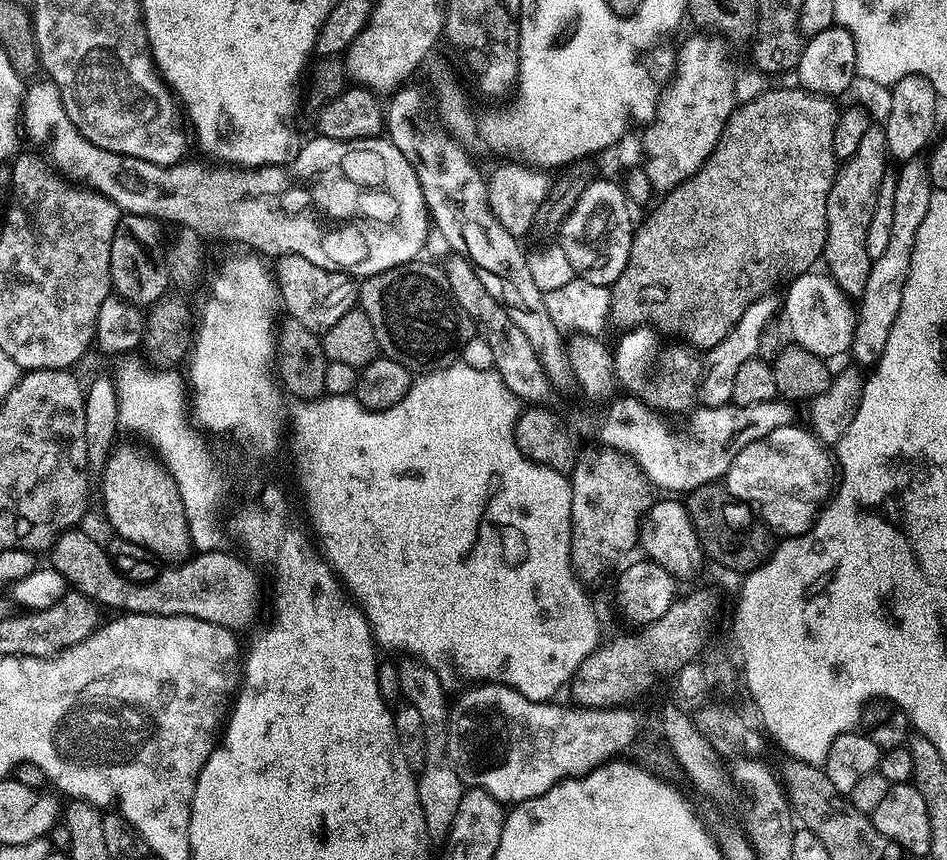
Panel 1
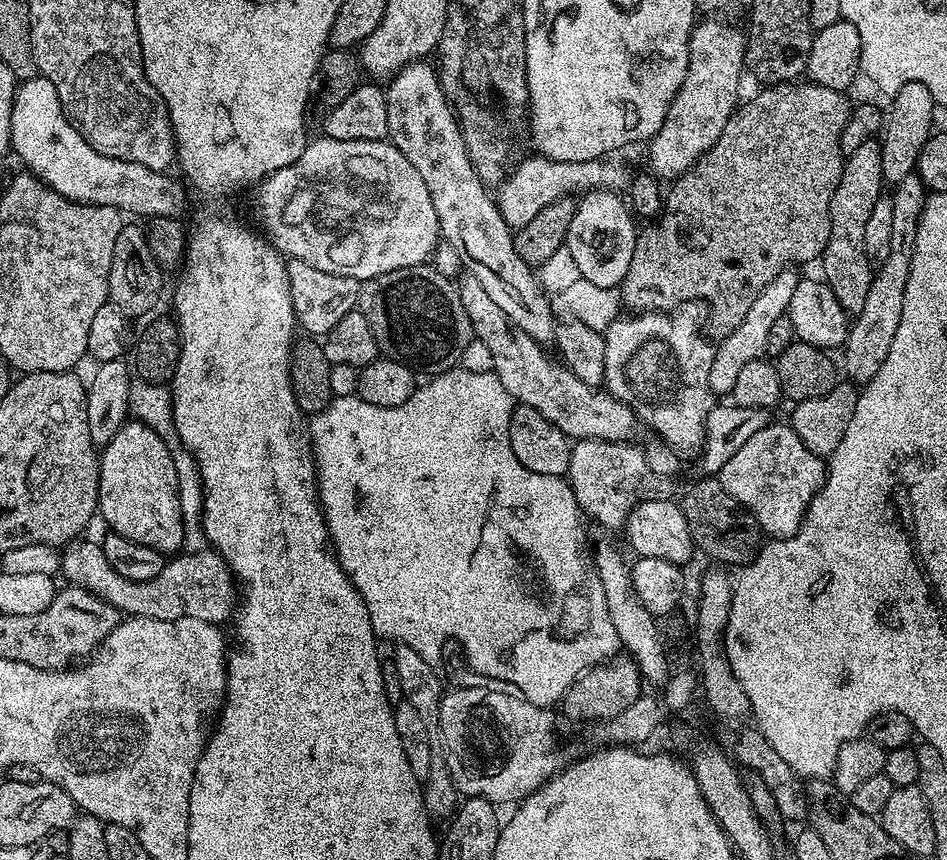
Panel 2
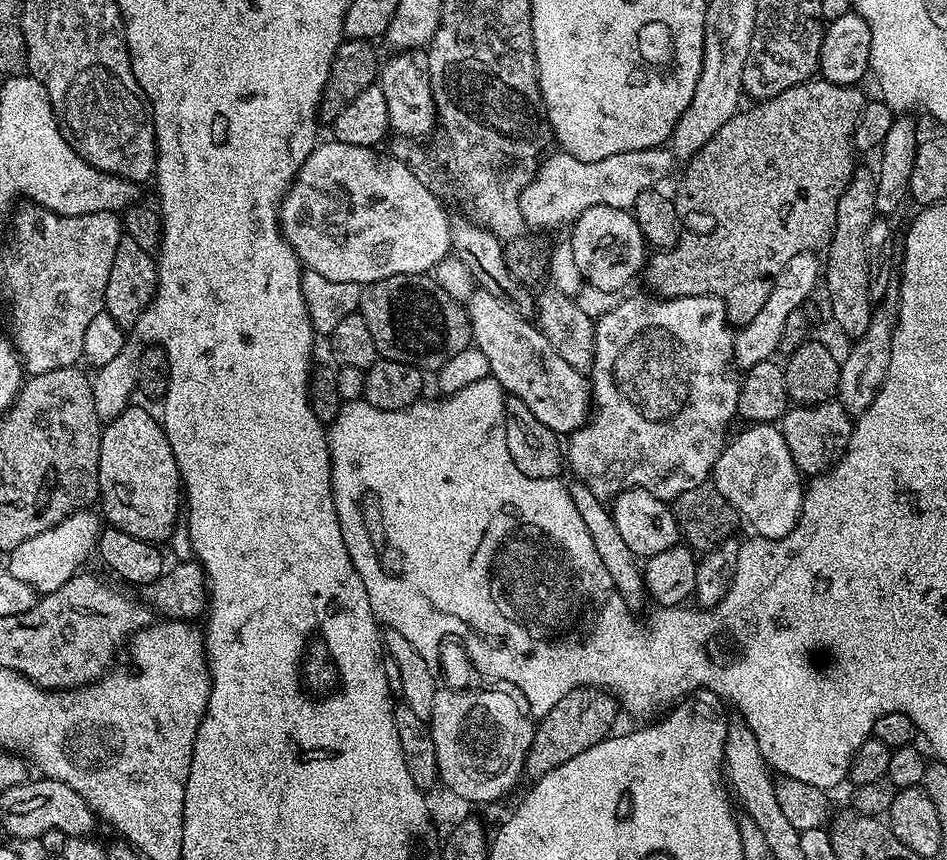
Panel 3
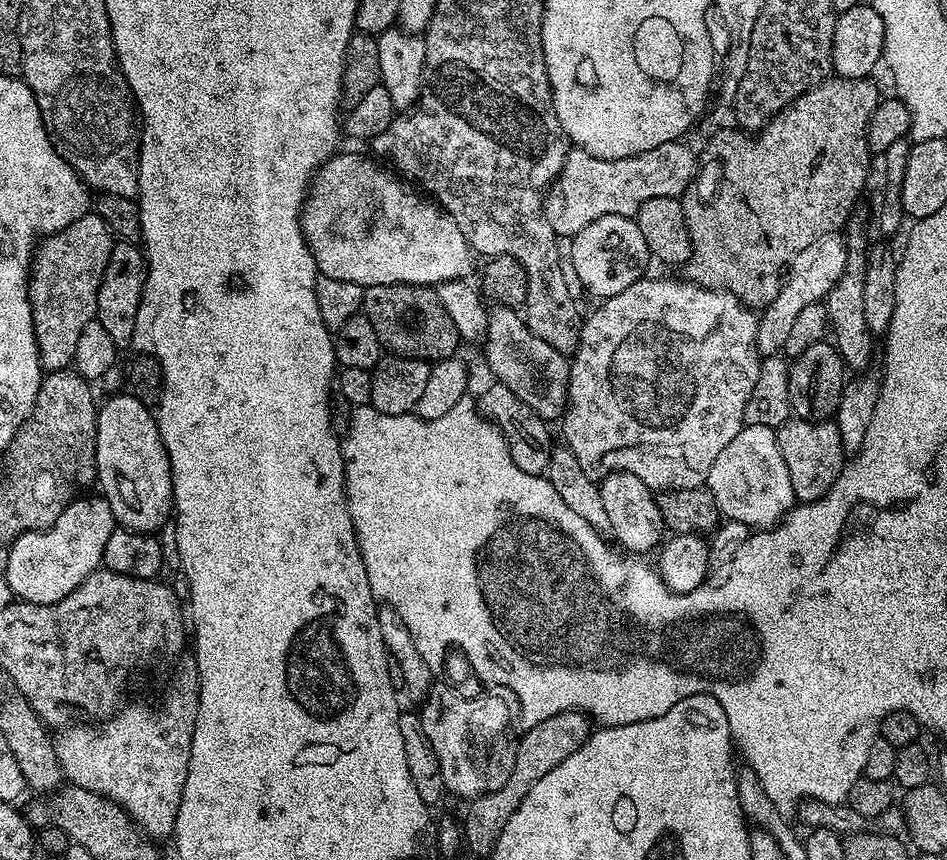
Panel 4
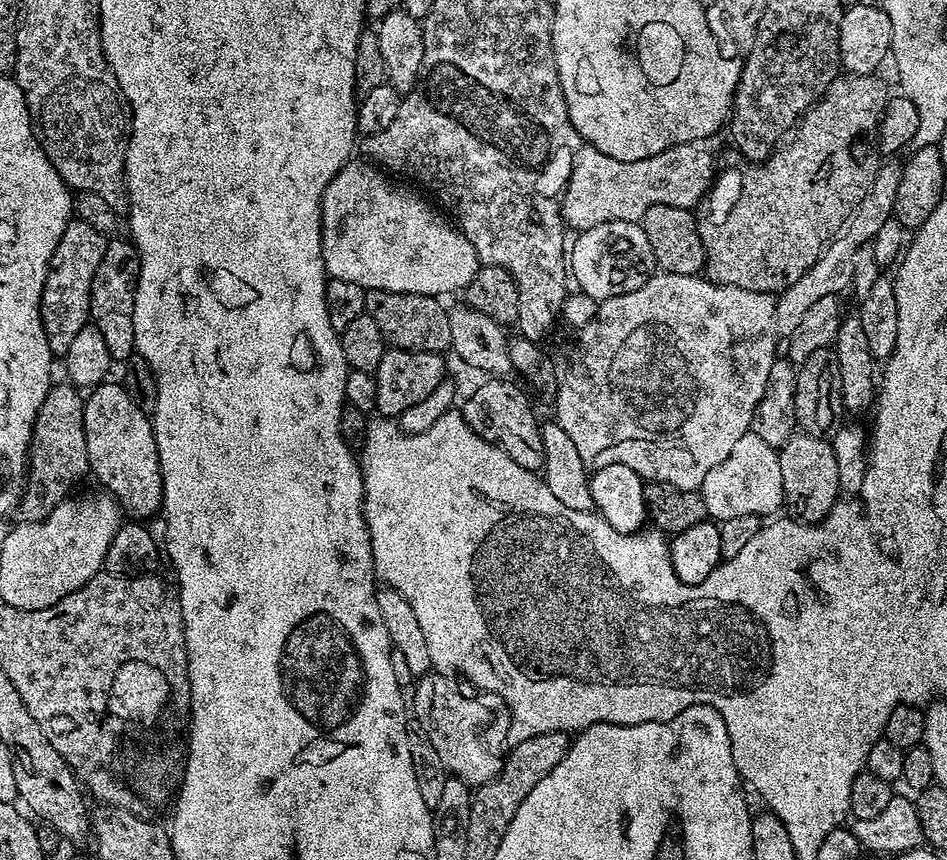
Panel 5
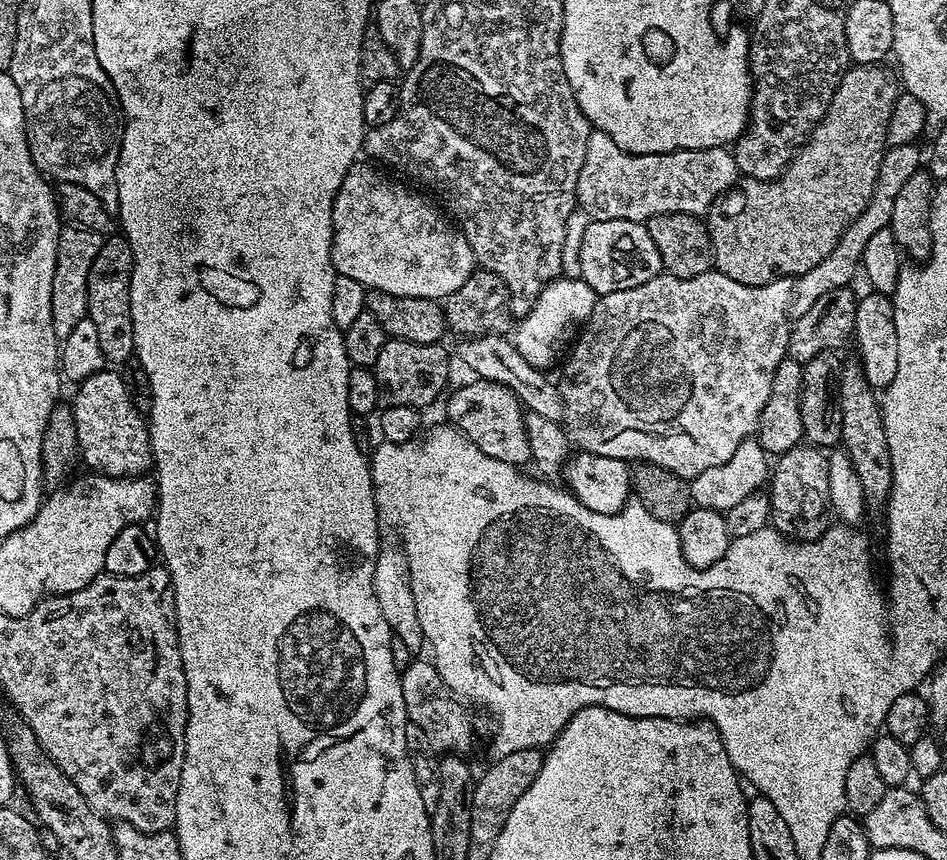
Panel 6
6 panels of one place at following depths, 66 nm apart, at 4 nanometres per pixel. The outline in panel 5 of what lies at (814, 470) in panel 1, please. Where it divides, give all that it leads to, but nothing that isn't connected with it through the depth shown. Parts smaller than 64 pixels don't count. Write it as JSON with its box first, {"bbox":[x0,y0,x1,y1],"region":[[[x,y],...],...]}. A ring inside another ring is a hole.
{"bbox":[698,431,784,522],"region":[[[749,431],[742,438],[738,438],[738,443],[734,445],[734,450],[730,450],[727,458],[718,466],[714,466],[710,474],[706,474],[698,491],[708,516],[713,521],[721,522],[736,515],[771,517],[776,514],[771,512],[778,511],[784,504],[780,453],[766,442],[762,442],[758,434]]]}

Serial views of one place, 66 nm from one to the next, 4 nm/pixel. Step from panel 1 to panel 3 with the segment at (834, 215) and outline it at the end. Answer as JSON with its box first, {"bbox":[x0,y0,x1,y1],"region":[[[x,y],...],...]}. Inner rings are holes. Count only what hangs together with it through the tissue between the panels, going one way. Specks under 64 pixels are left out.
{"bbox":[822,170,878,338],"region":[[[857,170],[852,173],[842,198],[838,198],[836,225],[826,245],[828,260],[826,256],[822,268],[822,284],[828,287],[828,308],[832,311],[832,320],[849,338],[866,334],[874,311],[874,301],[870,298],[870,266],[866,262],[866,234],[878,219],[875,208],[876,179],[871,171]]]}

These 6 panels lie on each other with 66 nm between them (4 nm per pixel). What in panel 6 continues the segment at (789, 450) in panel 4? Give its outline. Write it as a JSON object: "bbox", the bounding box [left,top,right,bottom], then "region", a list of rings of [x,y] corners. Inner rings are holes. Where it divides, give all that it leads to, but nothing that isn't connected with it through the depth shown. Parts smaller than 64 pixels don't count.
{"bbox":[770,446,830,542],"region":[[[801,446],[782,454],[770,472],[771,527],[780,533],[781,537],[792,542],[807,542],[818,540],[823,532],[830,527],[830,478],[828,477],[828,462],[825,453],[815,446]]]}

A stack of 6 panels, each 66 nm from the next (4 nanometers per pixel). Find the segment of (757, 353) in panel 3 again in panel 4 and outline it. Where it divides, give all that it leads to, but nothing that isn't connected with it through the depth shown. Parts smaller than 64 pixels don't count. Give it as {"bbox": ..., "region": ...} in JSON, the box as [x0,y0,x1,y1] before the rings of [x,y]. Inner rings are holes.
{"bbox":[756,235,848,356],"region":[[[843,235],[823,236],[818,238],[818,242],[810,242],[810,246],[806,246],[806,250],[802,250],[802,254],[787,269],[784,285],[778,290],[778,298],[774,298],[774,302],[770,302],[759,313],[756,349],[764,356],[777,355],[783,349],[799,312],[806,310],[806,306],[821,303],[838,282],[838,278],[842,278],[847,265],[848,246]]]}

